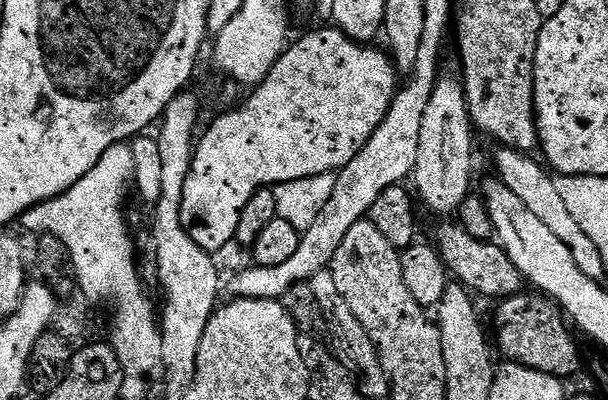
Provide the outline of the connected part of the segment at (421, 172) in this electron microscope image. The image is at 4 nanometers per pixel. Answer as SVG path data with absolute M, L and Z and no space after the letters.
M438 78L435 89L431 93L431 101L427 101L427 109L423 109L423 125L419 129L419 157L415 161L415 169L411 176L417 182L416 194L437 215L449 217L456 212L460 203L471 193L469 182L473 179L473 135L475 128L469 118L469 106L465 100L465 89L460 78Z

